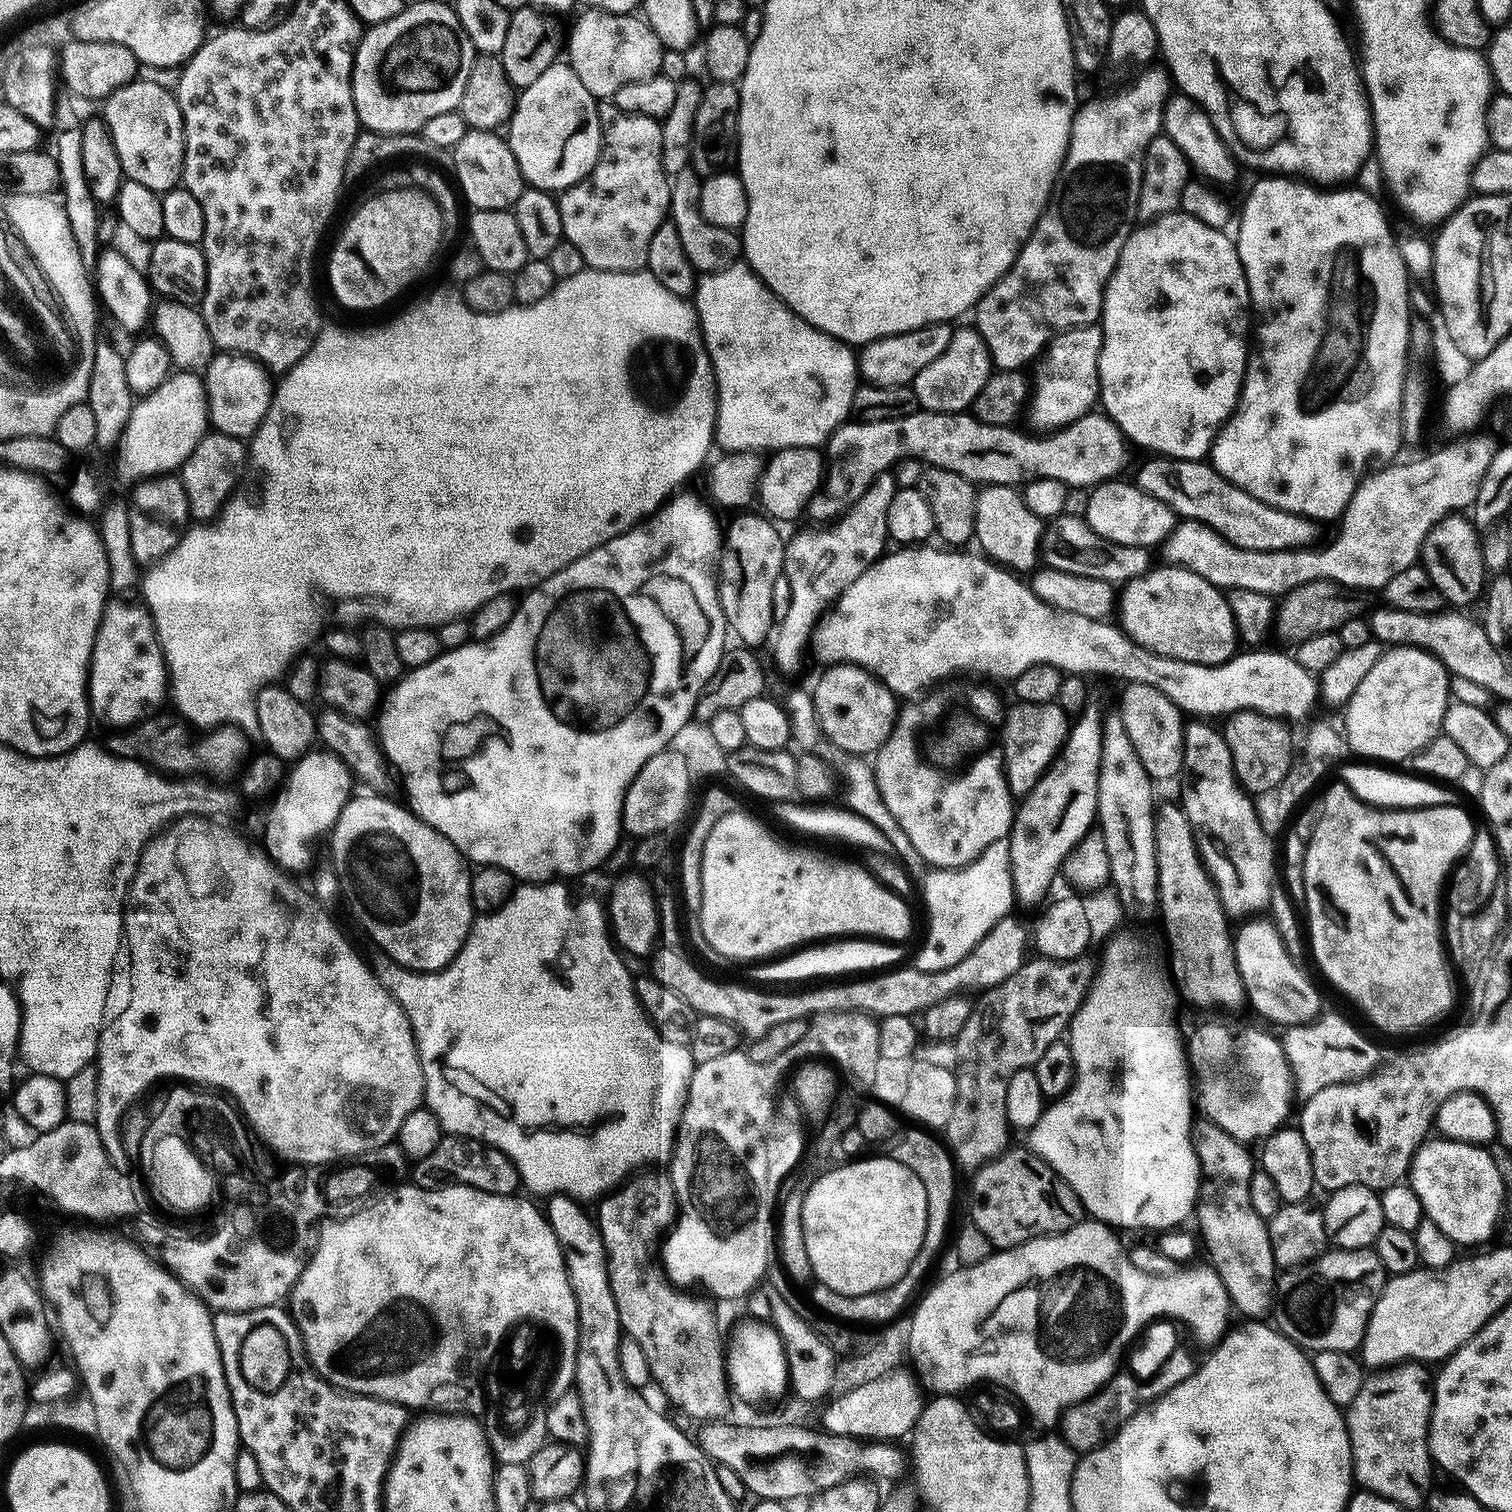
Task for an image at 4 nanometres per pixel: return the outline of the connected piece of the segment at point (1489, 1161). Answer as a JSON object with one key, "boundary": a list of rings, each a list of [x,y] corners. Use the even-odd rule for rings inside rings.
{"boundary":[[[1429,1138],[1414,1153],[1412,1165],[1408,1168],[1407,1183],[1411,1184],[1414,1194],[1418,1194],[1425,1217],[1433,1220],[1438,1230],[1442,1230],[1442,1234],[1446,1234],[1446,1238],[1453,1240],[1457,1246],[1486,1243],[1495,1234],[1500,1215],[1504,1212],[1504,1176],[1488,1151],[1487,1147],[1479,1144]]]}

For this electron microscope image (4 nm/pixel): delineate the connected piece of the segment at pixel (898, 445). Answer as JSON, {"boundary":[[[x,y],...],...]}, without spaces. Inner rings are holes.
{"boundary":[[[917,410],[911,412],[909,416],[903,416],[902,418],[890,418],[889,420],[866,420],[863,422],[845,422],[828,437],[826,441],[826,467],[824,470],[824,476],[819,489],[810,498],[808,507],[806,509],[807,519],[812,519],[816,526],[824,526],[829,522],[835,522],[848,511],[854,502],[858,502],[858,498],[862,498],[862,494],[866,494],[868,487],[874,482],[876,476],[881,476],[884,472],[895,469],[896,464],[900,460],[906,459],[907,456],[913,456],[919,460],[923,460],[925,465],[941,468],[942,470],[954,470],[954,474],[962,474],[962,478],[966,478],[971,484],[977,486],[987,486],[990,484],[1006,484],[1009,486],[1020,486],[1025,482],[1036,479],[1037,476],[1042,478],[1054,478],[1058,482],[1067,484],[1069,488],[1083,488],[1085,490],[1091,490],[1096,487],[1097,484],[1102,484],[1106,480],[1119,477],[1120,472],[1124,468],[1124,463],[1128,460],[1128,448],[1130,449],[1129,441],[1126,439],[1123,430],[1111,418],[1100,410],[1090,410],[1082,418],[1078,418],[1072,424],[1068,424],[1065,428],[1057,428],[1049,431],[1047,434],[1036,434],[1040,436],[1031,436],[1028,432],[1019,432],[1019,427],[1005,426],[1002,424],[987,424],[982,422],[975,414],[969,414],[967,411],[962,412],[930,412],[927,410]]]}

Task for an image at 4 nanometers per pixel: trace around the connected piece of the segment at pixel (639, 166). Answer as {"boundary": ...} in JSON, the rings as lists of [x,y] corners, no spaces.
{"boundary":[[[608,98],[601,99],[598,107],[602,137],[598,162],[586,178],[565,188],[558,196],[564,239],[578,246],[589,269],[598,272],[639,272],[648,267],[650,238],[654,238],[654,230],[662,226],[670,212],[672,185],[662,166],[661,121],[642,114],[626,114],[626,110],[618,110],[618,106]]]}

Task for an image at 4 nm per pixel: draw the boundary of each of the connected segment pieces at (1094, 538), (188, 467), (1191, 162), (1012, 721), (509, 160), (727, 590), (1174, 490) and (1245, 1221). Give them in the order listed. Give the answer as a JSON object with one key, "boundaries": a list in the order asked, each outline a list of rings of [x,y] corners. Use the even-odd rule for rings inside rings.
{"boundaries":[[[[1057,516],[1042,541],[1042,560],[1047,567],[1066,574],[1078,574],[1082,578],[1102,578],[1102,582],[1110,582],[1113,586],[1123,586],[1129,580],[1145,576],[1153,567],[1152,555],[1151,548],[1122,546],[1094,534],[1083,516]]],[[[212,430],[200,439],[198,446],[194,446],[194,450],[186,458],[184,465],[178,469],[178,478],[184,483],[188,511],[193,521],[216,520],[224,505],[227,504],[229,496],[237,491],[241,483],[240,475],[246,472],[249,460],[249,449],[239,436],[227,436]]],[[[1183,94],[1169,95],[1164,104],[1164,122],[1162,125],[1163,135],[1168,136],[1182,150],[1182,154],[1188,160],[1189,169],[1199,179],[1215,186],[1217,189],[1225,190],[1240,176],[1242,171],[1232,151],[1228,149],[1222,137],[1214,130],[1210,118],[1204,113],[1199,104],[1195,104],[1189,96]]],[[[1023,702],[1013,703],[1013,708],[1010,707],[1005,711],[1002,727],[999,729],[1000,732],[1000,745],[998,745],[998,751],[1004,761],[1004,777],[1006,778],[1006,782],[1008,783],[1008,788],[1012,792],[1013,797],[1023,798],[1028,795],[1030,790],[1034,790],[1034,786],[1041,780],[1044,776],[1044,772],[1050,765],[1053,760],[1056,759],[1060,754],[1060,749],[1064,747],[1064,739],[1068,736],[1068,730],[1070,727],[1070,716],[1069,713],[1064,712],[1060,709],[1059,704],[1053,702],[1050,704],[1026,704]]],[[[470,130],[451,149],[454,160],[454,180],[462,193],[463,199],[477,208],[506,208],[511,209],[516,199],[524,193],[526,181],[514,154],[510,150],[507,139],[503,135],[491,132],[477,132]],[[464,191],[464,192],[463,192]],[[465,196],[465,197],[464,197]]],[[[744,510],[736,516],[732,521],[729,522],[728,528],[723,529],[722,532],[722,543],[720,545],[720,554],[718,557],[718,587],[720,590],[720,605],[724,611],[724,620],[728,623],[728,631],[733,637],[737,636],[739,643],[744,646],[757,646],[764,639],[771,637],[774,632],[774,621],[772,615],[774,614],[774,582],[778,582],[778,578],[784,574],[784,545],[786,543],[785,537],[780,537],[780,532],[775,523],[769,517],[761,514],[759,511],[752,512],[753,510]]],[[[1148,458],[1137,470],[1134,482],[1146,494],[1166,502],[1177,517],[1197,520],[1210,526],[1222,538],[1234,546],[1246,550],[1269,552],[1283,548],[1299,548],[1313,543],[1317,525],[1313,521],[1283,512],[1263,504],[1258,498],[1246,494],[1226,477],[1218,474],[1211,463],[1204,460],[1174,460],[1171,458]]],[[[1197,1119],[1192,1126],[1192,1145],[1200,1163],[1200,1194],[1196,1198],[1194,1220],[1200,1223],[1199,1235],[1208,1239],[1208,1252],[1212,1255],[1211,1267],[1215,1268],[1226,1294],[1232,1299],[1232,1307],[1237,1313],[1245,1312],[1248,1318],[1264,1318],[1273,1311],[1274,1291],[1278,1279],[1278,1269],[1274,1262],[1274,1250],[1270,1246],[1268,1221],[1263,1220],[1250,1202],[1250,1178],[1254,1171],[1254,1156],[1222,1126],[1213,1120]]]]}

